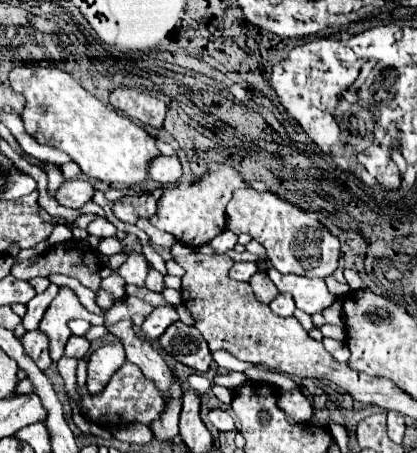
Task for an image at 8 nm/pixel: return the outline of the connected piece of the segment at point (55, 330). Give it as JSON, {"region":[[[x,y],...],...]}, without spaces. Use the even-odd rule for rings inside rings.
{"region":[[[60,287],[60,293],[50,303],[48,311],[44,313],[40,321],[40,331],[48,335],[50,339],[50,359],[56,363],[64,355],[64,345],[68,337],[72,335],[68,329],[68,321],[74,317],[90,317],[92,325],[102,325],[104,317],[92,315],[84,309],[84,305],[78,301],[76,293],[68,287]]]}

